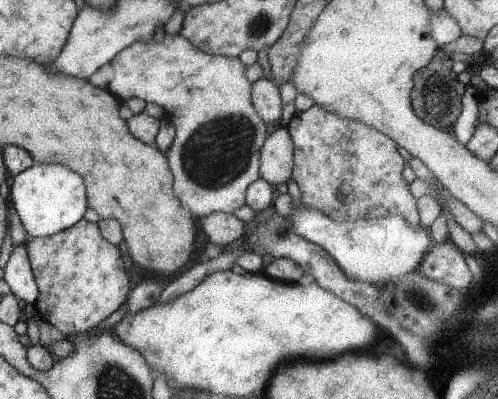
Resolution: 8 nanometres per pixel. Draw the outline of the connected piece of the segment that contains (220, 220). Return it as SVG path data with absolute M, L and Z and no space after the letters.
M210 213L199 220L202 221L202 231L206 233L209 243L218 247L230 245L245 235L245 223L234 214Z

